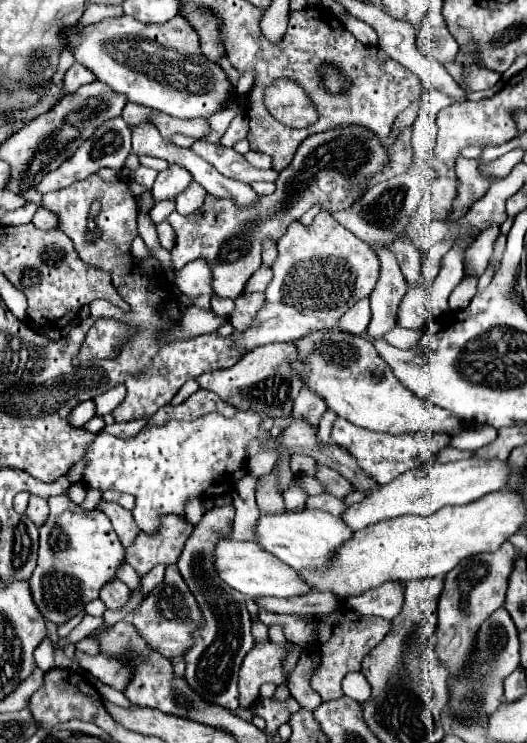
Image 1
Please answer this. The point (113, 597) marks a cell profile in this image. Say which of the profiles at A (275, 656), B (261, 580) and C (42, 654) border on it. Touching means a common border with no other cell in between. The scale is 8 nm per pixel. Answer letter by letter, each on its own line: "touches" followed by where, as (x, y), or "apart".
A: apart
B: apart
C: apart

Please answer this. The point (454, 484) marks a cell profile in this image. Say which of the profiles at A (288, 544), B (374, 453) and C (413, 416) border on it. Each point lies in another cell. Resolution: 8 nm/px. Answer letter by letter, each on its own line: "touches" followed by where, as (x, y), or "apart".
A: touches (345, 523)
B: touches (405, 472)
C: apart

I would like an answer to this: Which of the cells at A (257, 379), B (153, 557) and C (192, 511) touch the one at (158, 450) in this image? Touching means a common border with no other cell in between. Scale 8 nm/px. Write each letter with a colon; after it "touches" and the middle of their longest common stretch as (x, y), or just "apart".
A: touches (250, 411)
B: touches (158, 520)
C: touches (188, 499)

